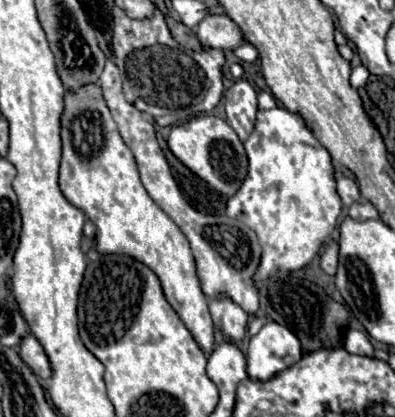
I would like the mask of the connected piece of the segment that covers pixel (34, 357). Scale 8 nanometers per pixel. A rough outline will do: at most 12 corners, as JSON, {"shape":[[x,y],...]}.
{"shape":[[33,334],[23,338],[19,356],[37,376],[51,378],[43,346]]}

